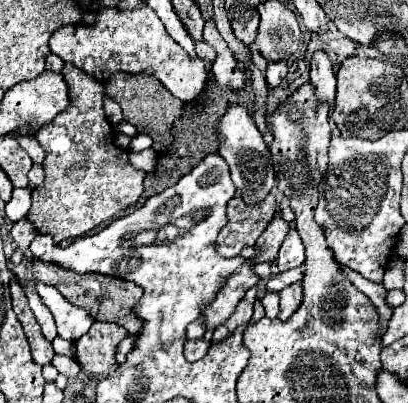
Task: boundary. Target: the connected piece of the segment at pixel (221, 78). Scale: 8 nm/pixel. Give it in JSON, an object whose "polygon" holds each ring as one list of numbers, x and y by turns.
{"polygon":[[205,23,205,31,203,31,203,39,213,45,213,49,217,51,217,59,211,67,215,83,219,87,229,87,235,91,241,91,245,87,245,75,239,69,239,63,235,61,233,53,229,51,227,43,221,39,219,31,215,29,215,23]]}

